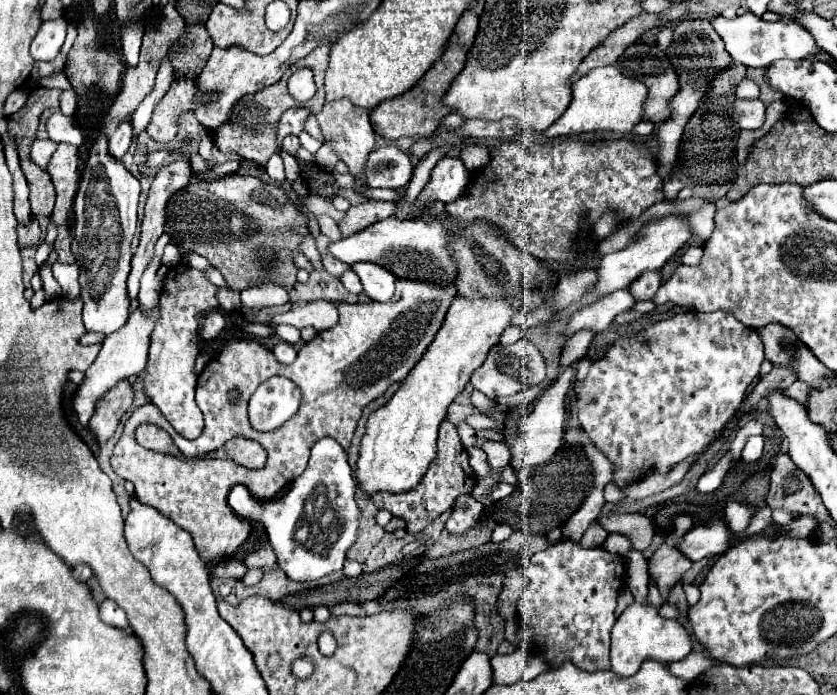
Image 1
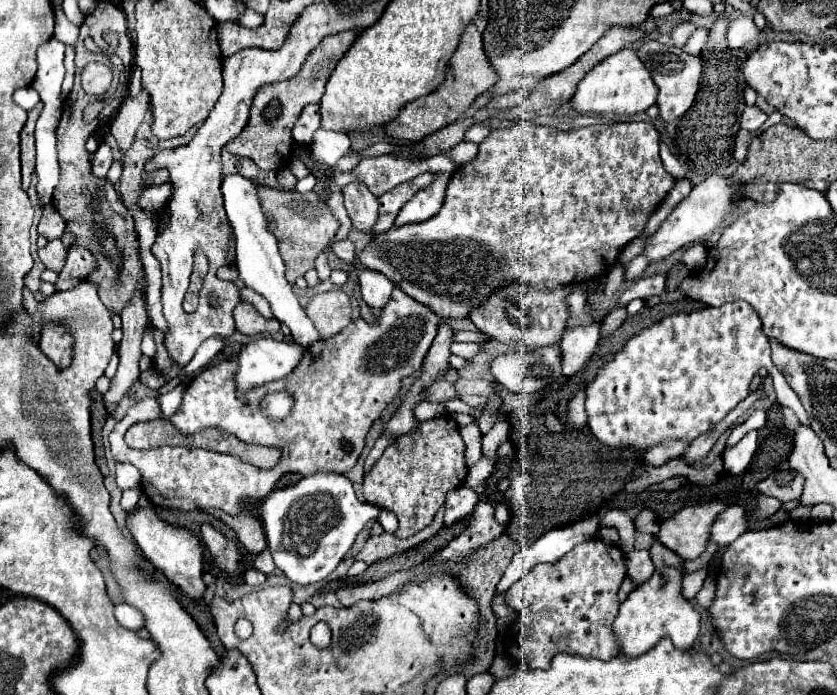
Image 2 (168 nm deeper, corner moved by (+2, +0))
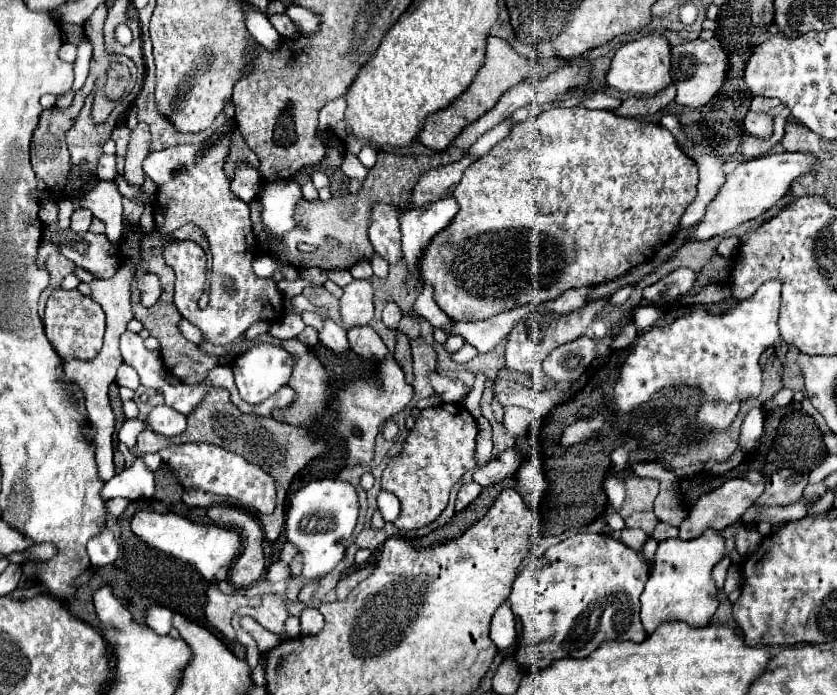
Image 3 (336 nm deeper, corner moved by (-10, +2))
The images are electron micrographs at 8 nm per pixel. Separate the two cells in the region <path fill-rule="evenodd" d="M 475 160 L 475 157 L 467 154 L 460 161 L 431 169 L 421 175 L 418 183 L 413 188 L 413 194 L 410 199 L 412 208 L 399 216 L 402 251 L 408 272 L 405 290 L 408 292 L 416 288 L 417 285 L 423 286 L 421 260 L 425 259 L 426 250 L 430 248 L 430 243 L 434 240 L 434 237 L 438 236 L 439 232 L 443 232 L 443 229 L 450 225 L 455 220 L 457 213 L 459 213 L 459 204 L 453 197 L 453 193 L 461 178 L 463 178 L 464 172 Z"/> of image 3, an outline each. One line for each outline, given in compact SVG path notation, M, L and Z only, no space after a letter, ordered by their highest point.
M467 154L460 161L423 173L413 188L410 199L412 208L418 208L453 196L464 172L475 160L475 157Z
M453 196L447 197L440 201L434 201L431 204L425 204L418 208L410 208L409 211L403 212L399 216L400 229L402 233L402 251L407 266L407 280L405 281L405 290L410 292L416 286L423 286L421 260L425 259L426 250L430 248L430 243L443 232L450 223L455 220L459 213L459 204Z

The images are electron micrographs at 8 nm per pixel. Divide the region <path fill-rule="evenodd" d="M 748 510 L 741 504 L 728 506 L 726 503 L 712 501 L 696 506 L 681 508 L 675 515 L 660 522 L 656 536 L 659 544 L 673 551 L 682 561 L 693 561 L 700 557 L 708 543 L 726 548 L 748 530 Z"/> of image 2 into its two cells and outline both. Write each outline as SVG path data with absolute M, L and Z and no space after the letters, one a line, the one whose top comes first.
M712 501L681 508L675 515L660 522L656 539L682 561L693 561L706 549L711 525L716 515L727 506L726 503Z
M741 504L727 506L711 525L708 543L726 548L748 530L748 510Z

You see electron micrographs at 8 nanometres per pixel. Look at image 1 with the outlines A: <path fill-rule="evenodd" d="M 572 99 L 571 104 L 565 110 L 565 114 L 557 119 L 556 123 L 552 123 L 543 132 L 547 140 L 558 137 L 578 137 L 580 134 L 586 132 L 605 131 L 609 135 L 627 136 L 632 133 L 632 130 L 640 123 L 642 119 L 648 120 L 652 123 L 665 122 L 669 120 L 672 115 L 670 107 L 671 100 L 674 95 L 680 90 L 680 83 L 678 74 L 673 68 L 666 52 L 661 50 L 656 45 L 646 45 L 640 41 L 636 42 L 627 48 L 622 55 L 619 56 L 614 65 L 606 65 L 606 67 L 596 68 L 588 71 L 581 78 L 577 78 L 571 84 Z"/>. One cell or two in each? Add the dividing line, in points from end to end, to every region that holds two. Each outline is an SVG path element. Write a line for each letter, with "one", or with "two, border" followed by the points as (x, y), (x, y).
A: two, border (613, 65), (624, 74), (637, 78), (644, 84), (647, 94), (643, 103), (643, 118)

